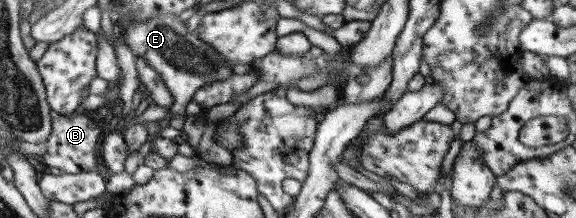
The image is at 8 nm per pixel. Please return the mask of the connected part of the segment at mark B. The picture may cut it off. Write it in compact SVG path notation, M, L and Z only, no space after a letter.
M80 108L71 115L61 115L52 120L52 131L48 137L47 153L39 158L44 168L56 167L63 173L85 173L97 168L97 143L102 127L88 116L87 110Z

